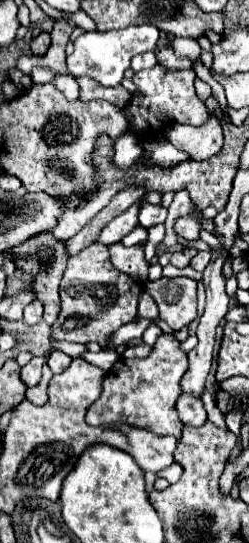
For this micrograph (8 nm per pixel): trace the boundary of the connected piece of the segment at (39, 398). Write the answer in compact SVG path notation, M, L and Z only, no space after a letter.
M43 364L43 378L41 378L41 382L39 382L35 388L31 388L31 390L27 392L27 400L29 400L31 404L43 406L43 404L47 402L47 382L49 382L51 376L53 376L53 374L49 372L47 364Z

